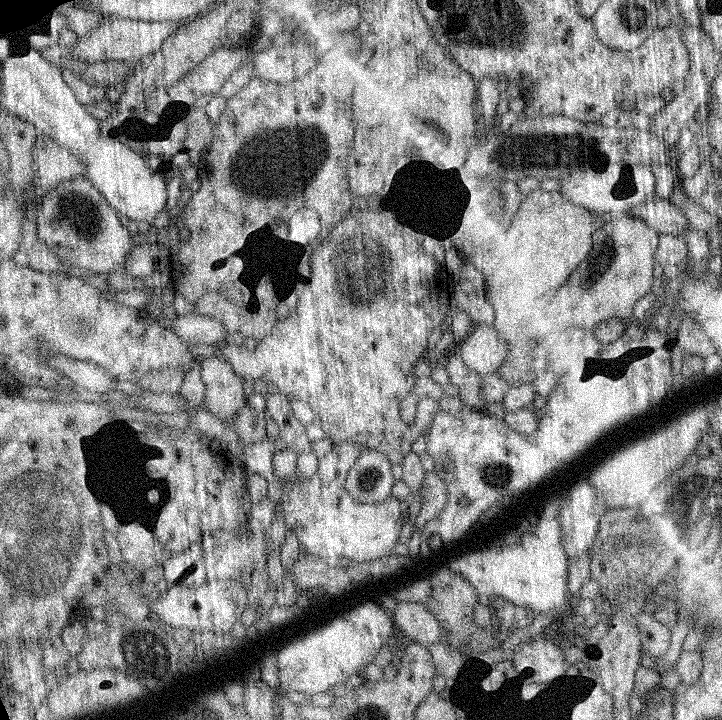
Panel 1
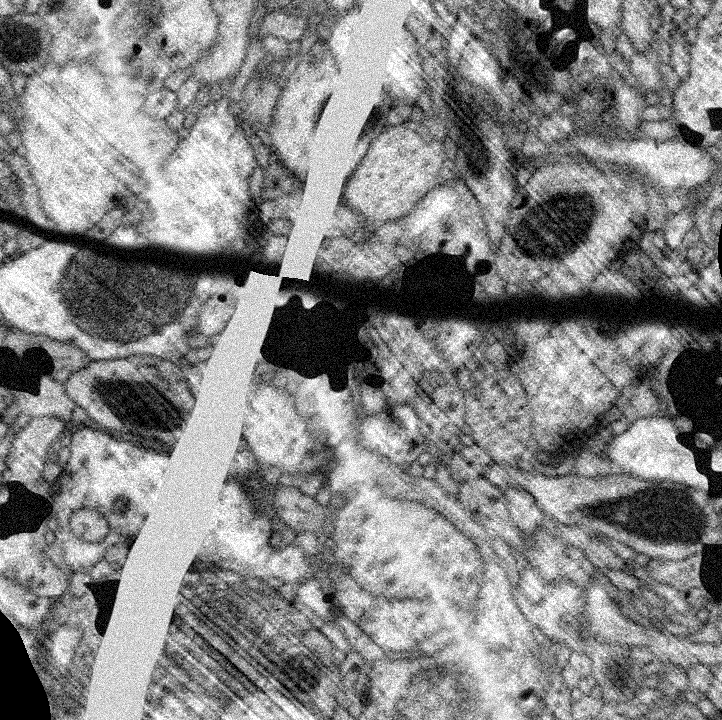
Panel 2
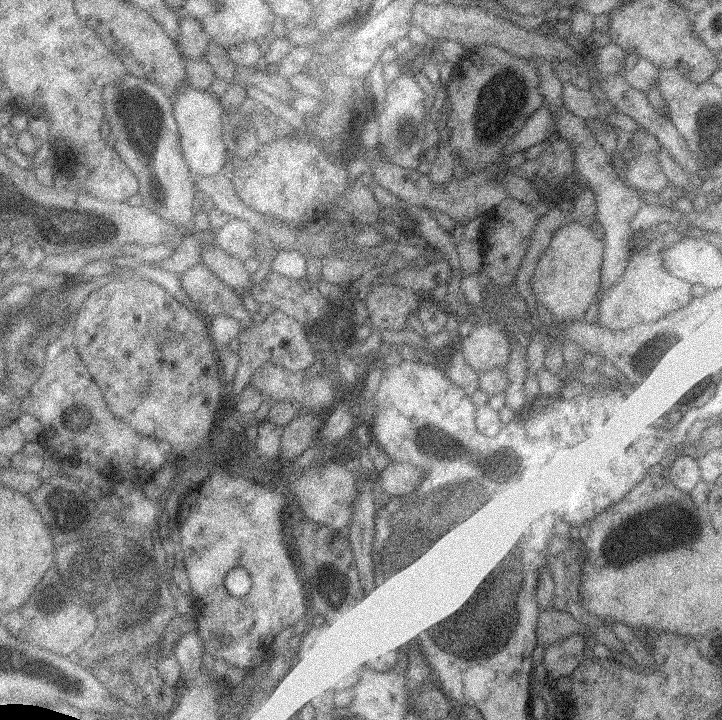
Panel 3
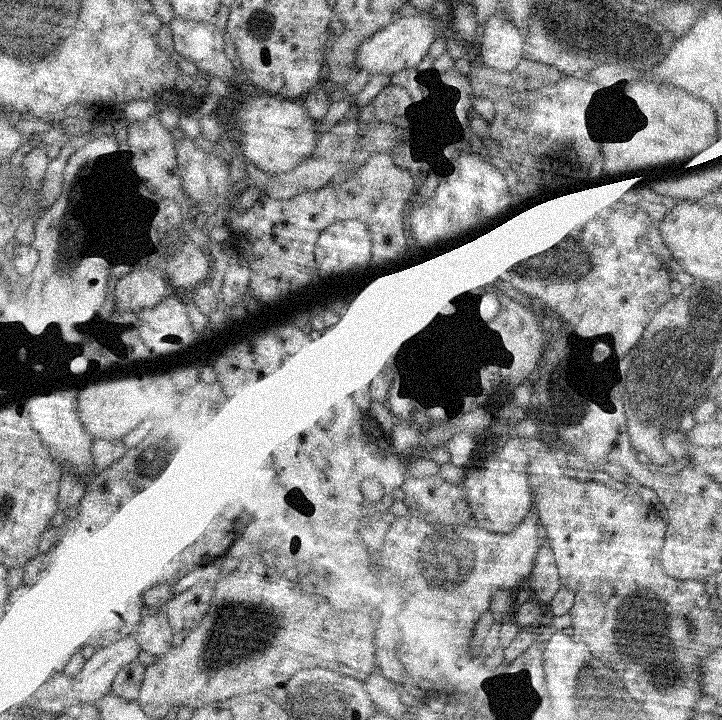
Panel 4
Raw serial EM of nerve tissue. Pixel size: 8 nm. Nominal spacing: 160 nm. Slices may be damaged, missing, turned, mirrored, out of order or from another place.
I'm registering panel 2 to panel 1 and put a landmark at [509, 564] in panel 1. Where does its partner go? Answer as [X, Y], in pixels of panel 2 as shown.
[62, 306]

